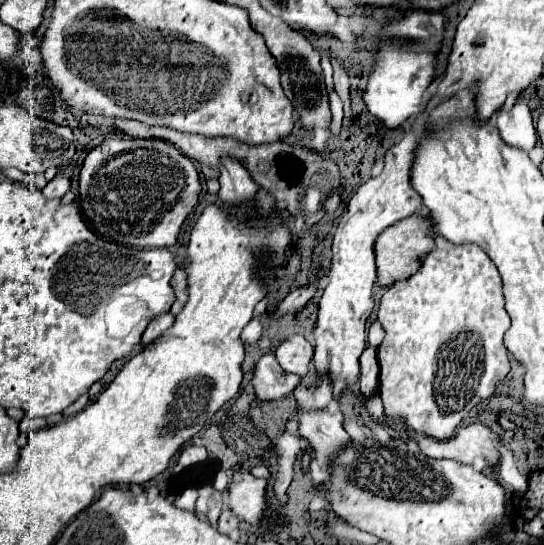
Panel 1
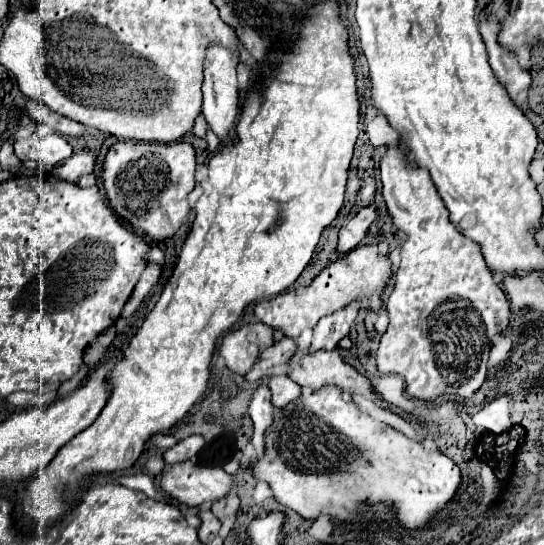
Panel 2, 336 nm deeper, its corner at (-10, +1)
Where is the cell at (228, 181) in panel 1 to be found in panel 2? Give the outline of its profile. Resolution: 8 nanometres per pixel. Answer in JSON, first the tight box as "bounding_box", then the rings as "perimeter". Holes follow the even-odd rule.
{"bounding_box":[202,43,238,141],"perimeter":[[[210,43],[204,59],[204,85],[202,85],[202,95],[204,95],[204,105],[202,105],[202,115],[206,117],[208,125],[212,131],[222,139],[230,141],[232,139],[232,129],[236,125],[238,117],[238,81],[236,81],[236,65],[238,59],[232,55],[230,49]]]}

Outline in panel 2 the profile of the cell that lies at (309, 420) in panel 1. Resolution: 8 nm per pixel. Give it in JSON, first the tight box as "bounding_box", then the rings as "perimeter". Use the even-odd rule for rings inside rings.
{"bounding_box":[270,375,300,409],"perimeter":[[[288,375],[270,377],[270,391],[272,391],[272,405],[278,409],[300,397],[300,385],[294,383]]]}

